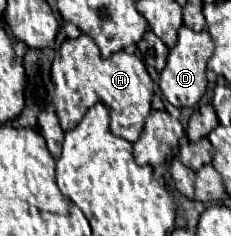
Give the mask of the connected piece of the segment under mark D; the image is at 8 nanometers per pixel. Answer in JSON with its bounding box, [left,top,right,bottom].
[160,25,214,107]

